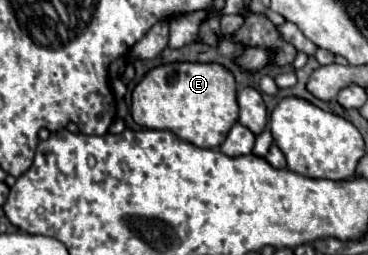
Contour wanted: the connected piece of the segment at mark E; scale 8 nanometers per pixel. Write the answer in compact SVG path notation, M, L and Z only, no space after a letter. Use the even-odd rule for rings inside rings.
M165 63L151 69L133 89L131 117L145 129L169 129L183 141L215 149L237 121L235 77L219 63Z

